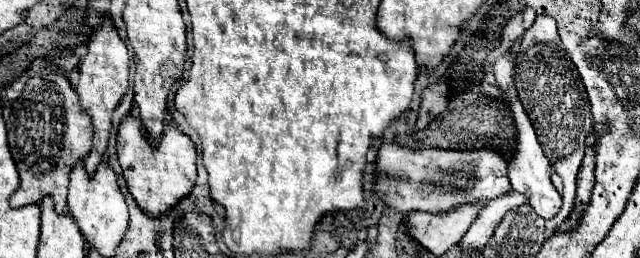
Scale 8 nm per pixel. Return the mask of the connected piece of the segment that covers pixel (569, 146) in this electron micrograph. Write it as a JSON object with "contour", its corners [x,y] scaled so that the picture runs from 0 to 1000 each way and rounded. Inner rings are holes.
{"contour":[[[838,62],[834,93],[819,124],[813,155],[813,194],[806,209],[803,310],[806,310],[809,380],[831,465],[844,566],[853,612],[859,620],[859,643],[881,705],[881,752],[878,752],[881,791],[875,806],[875,829],[869,829],[869,845],[853,860],[853,922],[856,922],[869,891],[872,860],[881,860],[881,845],[888,845],[894,814],[900,674],[913,612],[916,527],[925,512],[925,442],[922,442],[913,318],[875,163],[869,78],[863,62]]]}

